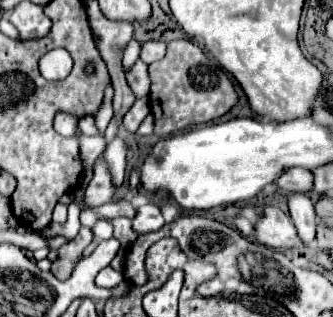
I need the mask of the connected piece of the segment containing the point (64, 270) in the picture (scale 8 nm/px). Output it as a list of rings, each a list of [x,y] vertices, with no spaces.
[[[81,228],[77,238],[63,244],[59,250],[57,250],[57,260],[51,262],[51,274],[59,280],[67,280],[71,276],[71,272],[75,270],[77,262],[81,260],[81,254],[83,250],[89,246],[89,242],[93,240],[93,234],[89,228]]]

